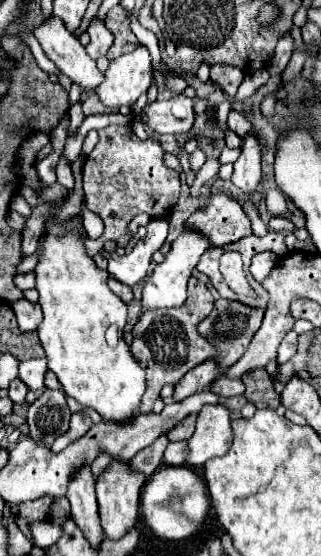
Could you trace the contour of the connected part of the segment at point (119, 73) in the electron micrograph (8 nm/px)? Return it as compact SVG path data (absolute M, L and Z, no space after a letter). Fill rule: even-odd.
M137 46L133 52L113 60L105 70L107 80L97 90L101 102L109 108L119 110L121 106L131 108L141 94L145 94L153 80L153 66L149 50Z

